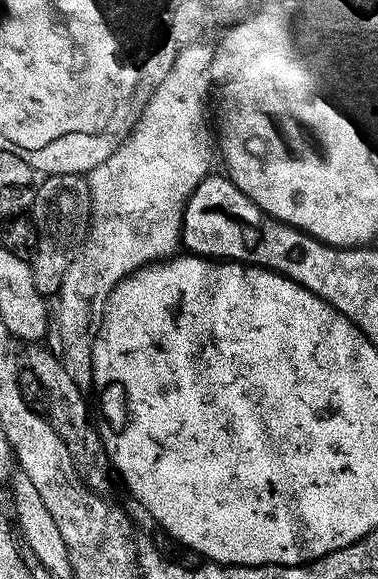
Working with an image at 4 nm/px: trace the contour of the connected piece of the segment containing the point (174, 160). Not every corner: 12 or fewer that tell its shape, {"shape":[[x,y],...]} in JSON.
{"shape":[[214,45],[179,48],[87,173],[89,234],[55,323],[93,387],[109,296],[178,251],[205,176]]}

